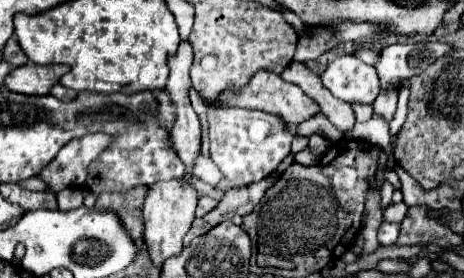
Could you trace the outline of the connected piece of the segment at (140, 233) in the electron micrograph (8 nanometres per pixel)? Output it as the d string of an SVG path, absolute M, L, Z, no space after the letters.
M140 185L136 189L130 189L128 193L102 193L96 203L96 209L110 209L120 215L124 227L134 237L138 249L148 249L144 245L144 219L142 219L144 199L146 187Z

